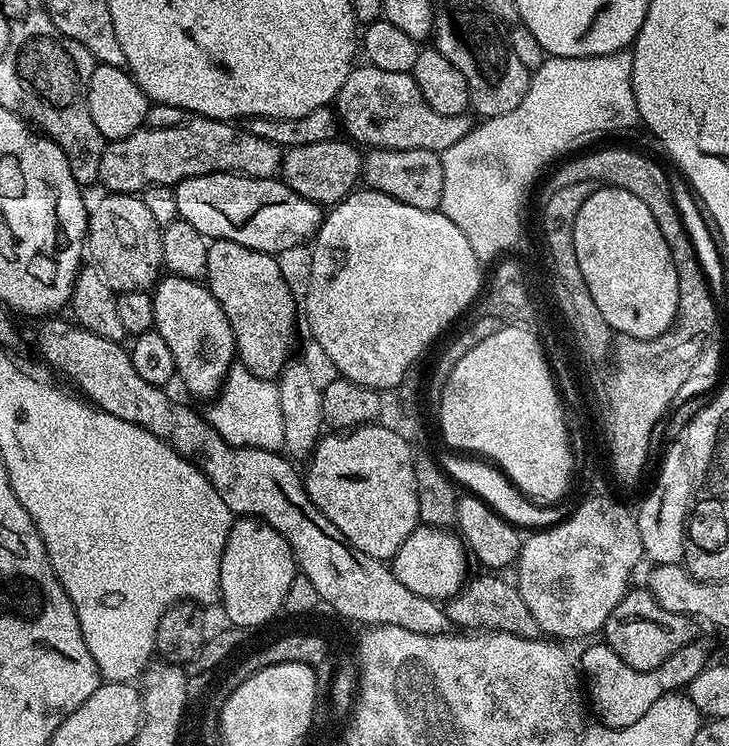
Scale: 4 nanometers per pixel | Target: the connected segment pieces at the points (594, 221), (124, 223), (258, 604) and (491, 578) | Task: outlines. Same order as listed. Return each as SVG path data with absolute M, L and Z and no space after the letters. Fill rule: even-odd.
M593 187L574 218L572 245L574 261L588 276L590 298L612 329L630 338L654 340L676 324L680 296L677 257L662 238L649 207L630 190Z
M108 192L104 194L104 197L95 205L91 205L88 213L88 235L86 237L86 252L90 257L92 255L91 263L95 267L99 268L102 278L106 278L106 286L110 286L112 291L119 294L122 292L147 292L156 287L156 281L160 279L162 275L162 265L164 259L162 258L162 238L160 233L162 227L154 220L153 214L150 214L150 210L143 204L139 195L130 192Z
M245 516L237 519L232 525L230 534L226 538L226 550L222 554L222 566L220 567L220 599L219 603L224 604L224 612L228 615L227 623L236 625L239 628L255 630L263 626L267 620L272 620L284 606L286 590L290 590L290 582L298 574L298 565L295 556L292 555L292 548L270 526L265 520L256 520L253 516Z
M500 574L473 575L465 583L457 596L447 601L446 611L449 625L460 630L483 630L485 632L505 632L518 638L541 639L542 633L534 622L534 614L530 614L526 602L522 602L522 594L515 583L503 580Z

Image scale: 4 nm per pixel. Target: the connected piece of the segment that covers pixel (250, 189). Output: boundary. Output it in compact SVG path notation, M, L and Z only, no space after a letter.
M215 172L205 176L191 176L174 188L179 219L190 222L194 230L212 240L238 242L238 246L250 246L250 250L281 254L299 246L303 240L311 241L326 215L321 205L310 198L302 198L280 178L246 176L235 172Z

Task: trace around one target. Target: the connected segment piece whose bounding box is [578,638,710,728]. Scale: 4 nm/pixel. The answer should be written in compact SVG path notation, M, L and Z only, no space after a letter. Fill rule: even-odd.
M692 639L689 644L682 646L682 650L674 650L662 666L654 670L634 670L634 666L626 666L614 650L603 642L592 644L581 656L578 656L578 667L582 673L583 683L586 685L586 696L590 701L590 708L596 711L595 718L601 725L610 728L624 728L631 726L638 718L642 718L657 700L668 693L679 693L687 689L688 683L707 668L710 663L708 648L699 644L699 639Z

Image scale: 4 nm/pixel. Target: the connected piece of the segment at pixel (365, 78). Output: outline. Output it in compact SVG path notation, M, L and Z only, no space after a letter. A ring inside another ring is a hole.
M353 67L334 101L339 127L348 131L346 136L349 141L360 146L368 144L369 149L430 150L441 153L450 150L454 142L462 142L462 138L470 134L474 126L473 117L468 114L438 114L438 110L434 110L434 106L422 98L422 90L418 90L418 82L414 82L411 72L363 67Z

